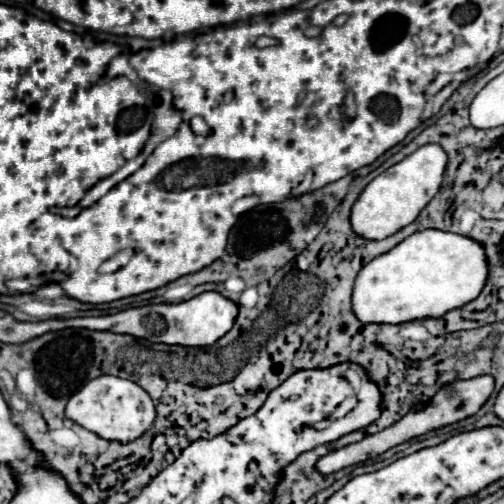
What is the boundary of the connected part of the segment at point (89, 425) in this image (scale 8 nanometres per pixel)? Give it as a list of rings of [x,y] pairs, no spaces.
[[[98,376],[90,380],[82,390],[78,390],[66,404],[66,416],[80,424],[82,428],[98,434],[106,440],[136,440],[154,424],[154,404],[146,390],[136,382],[118,376]]]

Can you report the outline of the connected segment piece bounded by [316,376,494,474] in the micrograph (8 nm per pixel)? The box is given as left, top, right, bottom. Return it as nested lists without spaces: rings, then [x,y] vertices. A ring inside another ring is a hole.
[[[476,376],[472,380],[456,380],[452,384],[446,384],[440,388],[440,392],[436,392],[436,396],[422,408],[414,408],[412,412],[408,412],[406,416],[402,416],[396,424],[376,432],[376,434],[368,434],[364,440],[356,442],[356,444],[350,444],[350,446],[344,446],[340,450],[332,450],[328,452],[326,456],[322,456],[318,462],[316,462],[316,470],[322,472],[322,474],[332,474],[332,472],[338,472],[346,466],[352,466],[352,464],[360,464],[364,462],[366,458],[374,458],[378,454],[384,454],[386,450],[402,444],[402,442],[408,442],[416,436],[422,436],[430,430],[438,430],[442,426],[448,426],[448,424],[454,424],[458,420],[464,420],[472,414],[476,414],[482,404],[488,400],[488,396],[492,394],[494,390],[494,380],[492,376]]]

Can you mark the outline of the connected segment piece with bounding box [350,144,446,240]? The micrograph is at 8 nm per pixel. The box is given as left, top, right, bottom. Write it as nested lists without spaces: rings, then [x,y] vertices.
[[[424,144],[402,162],[390,166],[380,176],[376,176],[358,196],[350,210],[352,230],[366,240],[384,240],[396,234],[406,224],[414,222],[420,210],[436,196],[440,190],[446,168],[446,152],[438,144]]]

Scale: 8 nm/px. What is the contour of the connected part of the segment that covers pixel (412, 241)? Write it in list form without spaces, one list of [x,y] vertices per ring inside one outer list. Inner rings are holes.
[[[420,230],[358,272],[352,290],[352,312],[364,324],[440,318],[474,300],[482,292],[486,278],[486,254],[478,242],[444,230]]]

